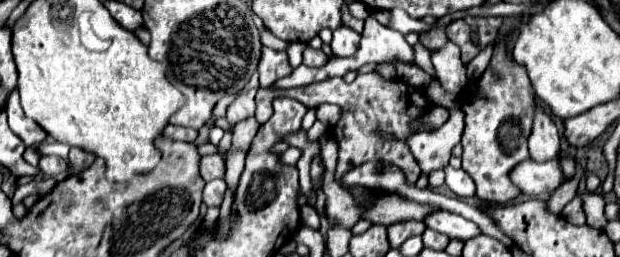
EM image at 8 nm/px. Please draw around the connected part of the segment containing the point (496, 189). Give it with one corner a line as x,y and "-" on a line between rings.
506,42
494,48
490,66
478,80
478,88
486,92
486,98
464,104
466,128
462,134
462,170
474,180
480,202
504,206
522,192
512,184
510,172
516,164
530,158
526,142
536,106
534,90
526,78
526,70
506,56

